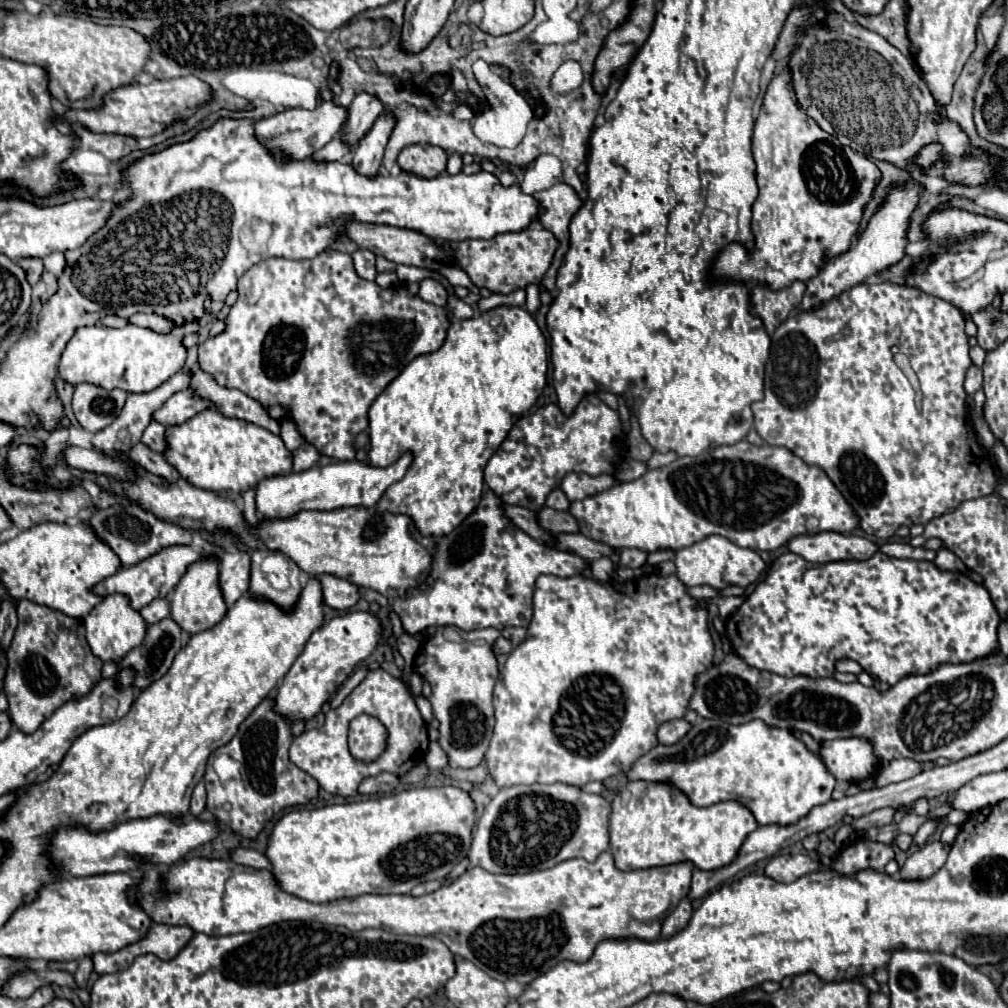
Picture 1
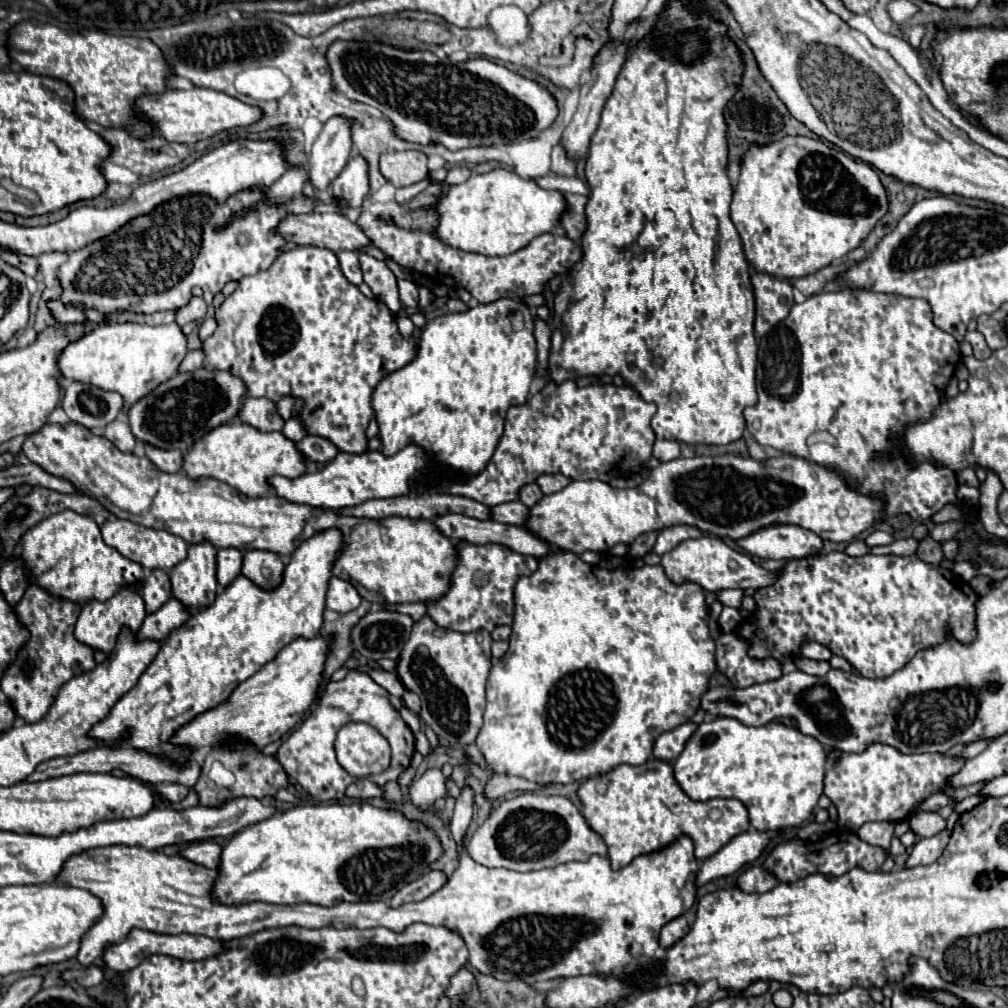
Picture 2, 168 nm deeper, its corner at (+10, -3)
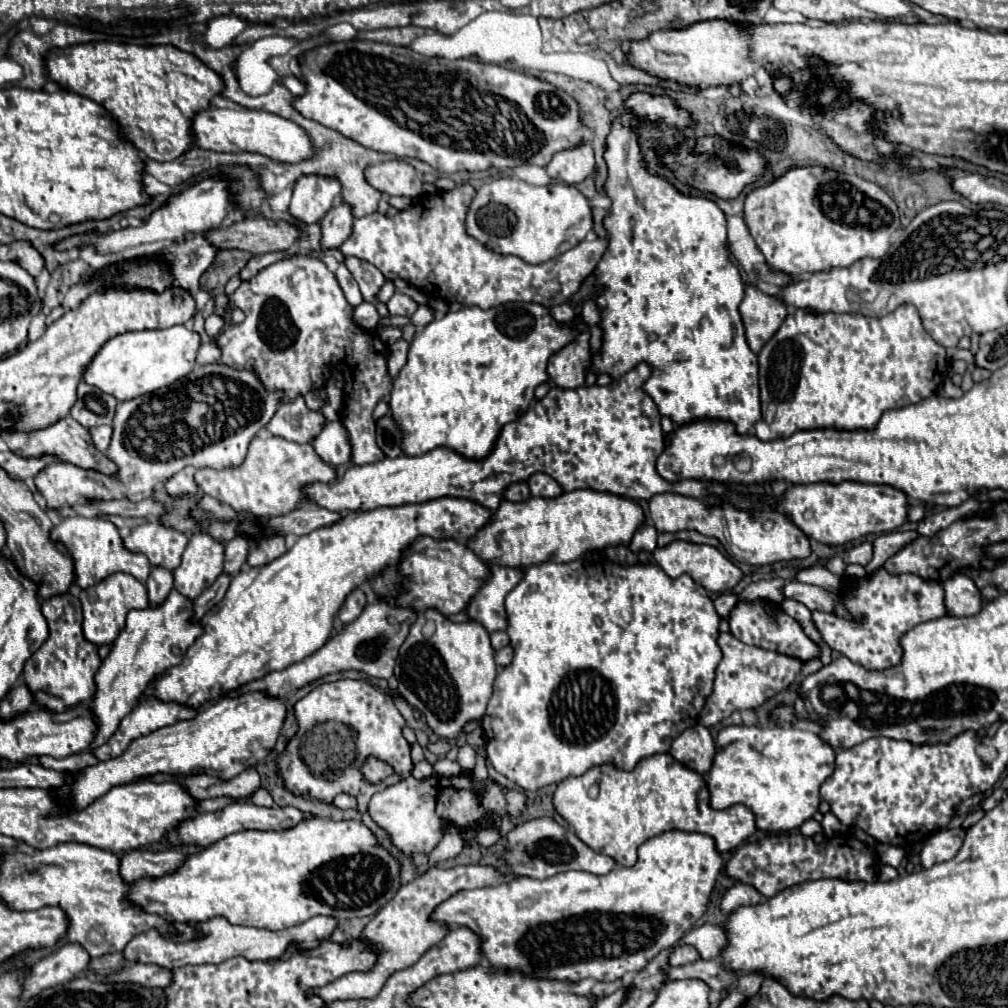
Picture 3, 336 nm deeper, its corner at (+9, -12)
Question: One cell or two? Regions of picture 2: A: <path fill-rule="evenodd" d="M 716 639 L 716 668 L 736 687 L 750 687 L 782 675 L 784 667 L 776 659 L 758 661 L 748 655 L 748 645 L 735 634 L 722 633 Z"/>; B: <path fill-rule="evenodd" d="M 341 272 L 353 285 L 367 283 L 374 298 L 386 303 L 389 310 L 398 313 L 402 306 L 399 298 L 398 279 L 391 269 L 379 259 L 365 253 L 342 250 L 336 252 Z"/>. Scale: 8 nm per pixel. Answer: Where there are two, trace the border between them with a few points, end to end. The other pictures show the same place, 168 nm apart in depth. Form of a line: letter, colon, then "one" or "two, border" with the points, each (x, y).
A: one
B: two, border (358, 253), (357, 258), (364, 281)

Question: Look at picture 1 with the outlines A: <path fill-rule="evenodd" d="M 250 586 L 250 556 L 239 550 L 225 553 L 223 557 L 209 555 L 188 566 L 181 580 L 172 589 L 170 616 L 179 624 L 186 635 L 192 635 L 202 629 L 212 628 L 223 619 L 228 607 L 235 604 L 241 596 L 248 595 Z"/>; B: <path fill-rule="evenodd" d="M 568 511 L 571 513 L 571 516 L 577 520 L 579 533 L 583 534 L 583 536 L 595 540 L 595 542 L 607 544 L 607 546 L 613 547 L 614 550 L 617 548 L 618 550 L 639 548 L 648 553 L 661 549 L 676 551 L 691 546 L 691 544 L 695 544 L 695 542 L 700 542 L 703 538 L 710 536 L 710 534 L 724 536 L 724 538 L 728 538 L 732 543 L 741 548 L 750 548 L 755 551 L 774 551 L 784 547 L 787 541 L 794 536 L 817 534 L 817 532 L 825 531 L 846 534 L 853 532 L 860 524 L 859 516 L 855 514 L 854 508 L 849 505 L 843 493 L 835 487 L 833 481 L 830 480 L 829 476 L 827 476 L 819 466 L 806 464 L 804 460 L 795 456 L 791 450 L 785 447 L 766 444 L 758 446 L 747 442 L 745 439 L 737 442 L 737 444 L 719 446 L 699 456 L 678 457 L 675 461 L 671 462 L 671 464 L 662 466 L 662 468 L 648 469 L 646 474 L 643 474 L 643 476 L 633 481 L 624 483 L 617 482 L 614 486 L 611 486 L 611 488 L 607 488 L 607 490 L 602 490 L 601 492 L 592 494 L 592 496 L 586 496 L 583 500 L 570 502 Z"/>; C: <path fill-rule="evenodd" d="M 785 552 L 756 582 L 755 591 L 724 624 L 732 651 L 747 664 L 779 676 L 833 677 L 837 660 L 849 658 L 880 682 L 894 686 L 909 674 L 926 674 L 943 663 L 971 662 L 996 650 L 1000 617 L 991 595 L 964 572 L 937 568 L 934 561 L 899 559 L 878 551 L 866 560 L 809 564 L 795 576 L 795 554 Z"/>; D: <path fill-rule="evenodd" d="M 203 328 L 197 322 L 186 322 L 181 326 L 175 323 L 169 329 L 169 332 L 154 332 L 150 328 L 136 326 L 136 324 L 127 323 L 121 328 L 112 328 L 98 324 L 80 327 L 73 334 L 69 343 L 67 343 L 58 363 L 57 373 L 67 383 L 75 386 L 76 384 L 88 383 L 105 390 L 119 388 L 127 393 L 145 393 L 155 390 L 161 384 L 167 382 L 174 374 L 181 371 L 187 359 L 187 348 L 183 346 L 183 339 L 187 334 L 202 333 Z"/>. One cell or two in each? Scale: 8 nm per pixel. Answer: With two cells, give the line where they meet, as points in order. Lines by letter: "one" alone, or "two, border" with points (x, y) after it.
A: two, border (220, 559), (218, 563), (218, 582), (222, 598), (227, 607)
B: one
C: one
D: one

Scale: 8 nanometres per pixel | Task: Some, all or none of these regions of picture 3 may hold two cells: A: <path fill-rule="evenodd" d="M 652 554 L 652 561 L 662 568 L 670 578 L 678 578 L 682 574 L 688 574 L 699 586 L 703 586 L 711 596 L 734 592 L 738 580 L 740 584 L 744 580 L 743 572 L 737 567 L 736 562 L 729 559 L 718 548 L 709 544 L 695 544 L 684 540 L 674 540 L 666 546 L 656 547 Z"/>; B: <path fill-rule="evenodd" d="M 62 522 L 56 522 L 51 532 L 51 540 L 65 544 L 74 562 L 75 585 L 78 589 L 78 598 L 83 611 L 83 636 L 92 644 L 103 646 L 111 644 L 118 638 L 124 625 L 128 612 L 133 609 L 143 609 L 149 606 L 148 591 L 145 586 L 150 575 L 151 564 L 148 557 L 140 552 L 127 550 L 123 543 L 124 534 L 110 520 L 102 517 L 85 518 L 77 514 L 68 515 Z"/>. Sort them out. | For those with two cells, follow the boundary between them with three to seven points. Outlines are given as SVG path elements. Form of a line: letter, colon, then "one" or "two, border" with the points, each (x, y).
A: one
B: two, border (144, 583), (126, 571), (116, 571), (88, 587), (78, 589)

